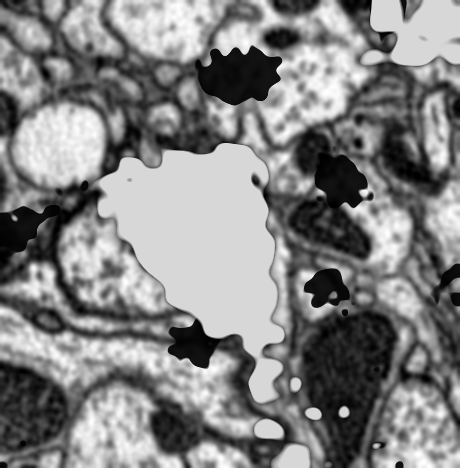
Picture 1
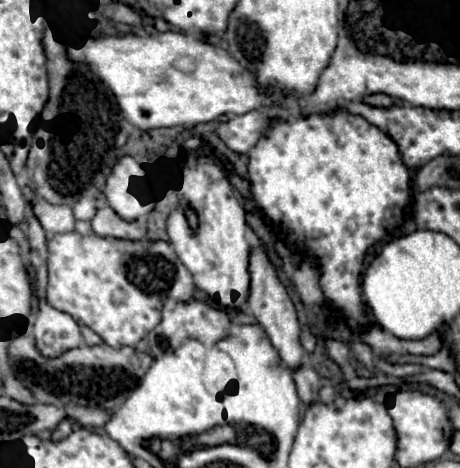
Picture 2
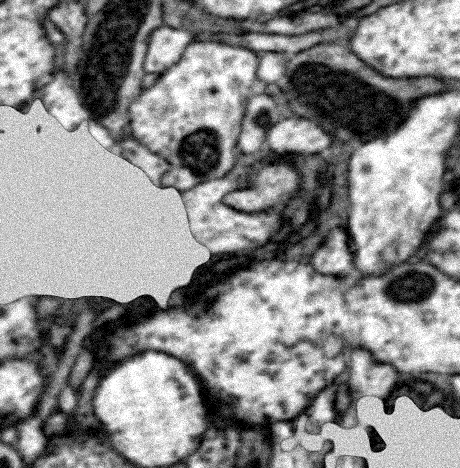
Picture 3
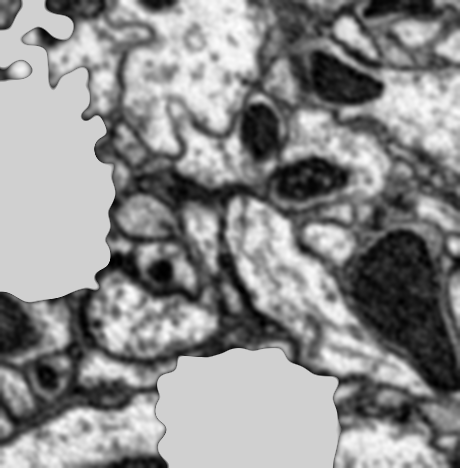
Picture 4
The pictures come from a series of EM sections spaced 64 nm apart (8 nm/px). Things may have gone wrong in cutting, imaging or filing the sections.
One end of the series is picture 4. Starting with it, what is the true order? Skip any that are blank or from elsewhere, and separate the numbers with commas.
4, 1, 2, 3

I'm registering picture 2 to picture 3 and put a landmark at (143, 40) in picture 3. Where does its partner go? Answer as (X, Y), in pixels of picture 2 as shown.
(52, 350)

